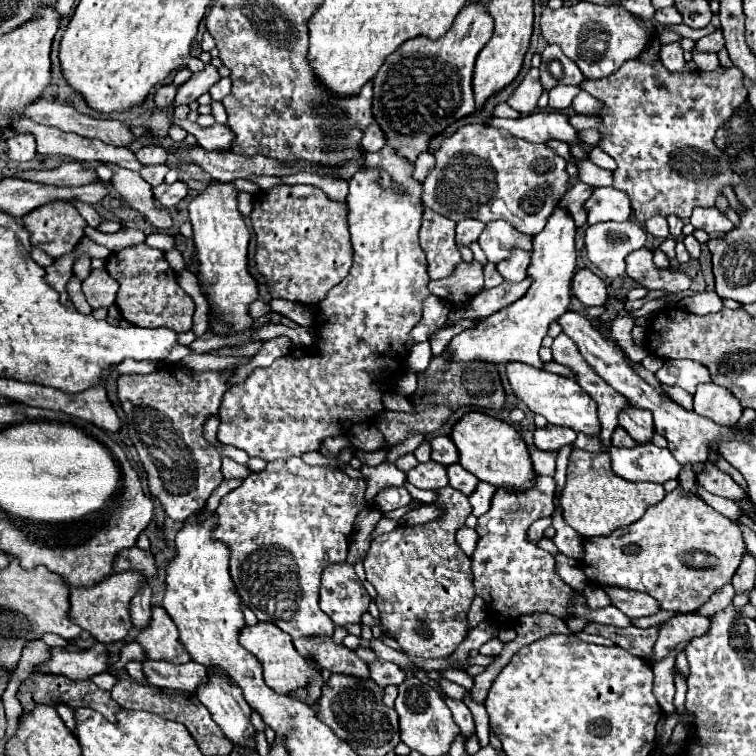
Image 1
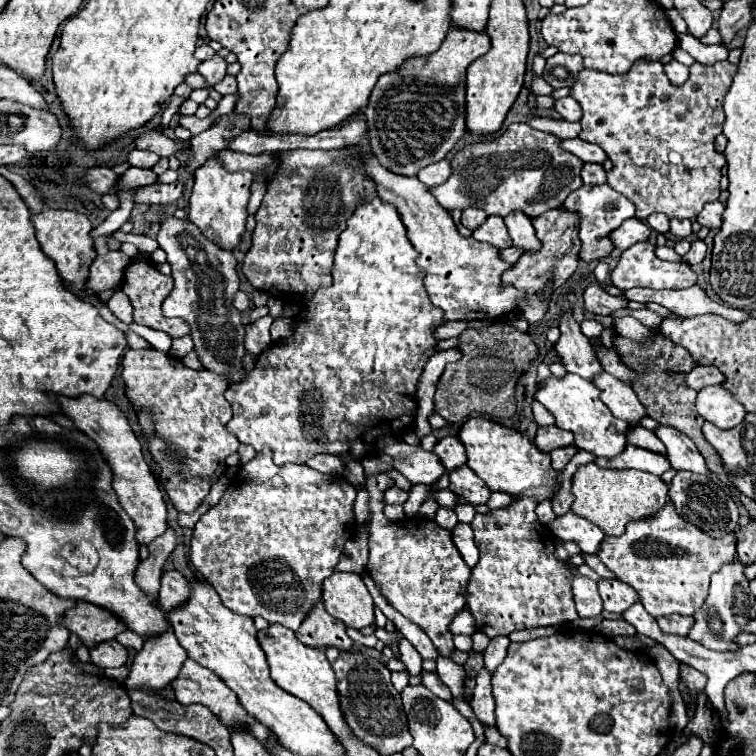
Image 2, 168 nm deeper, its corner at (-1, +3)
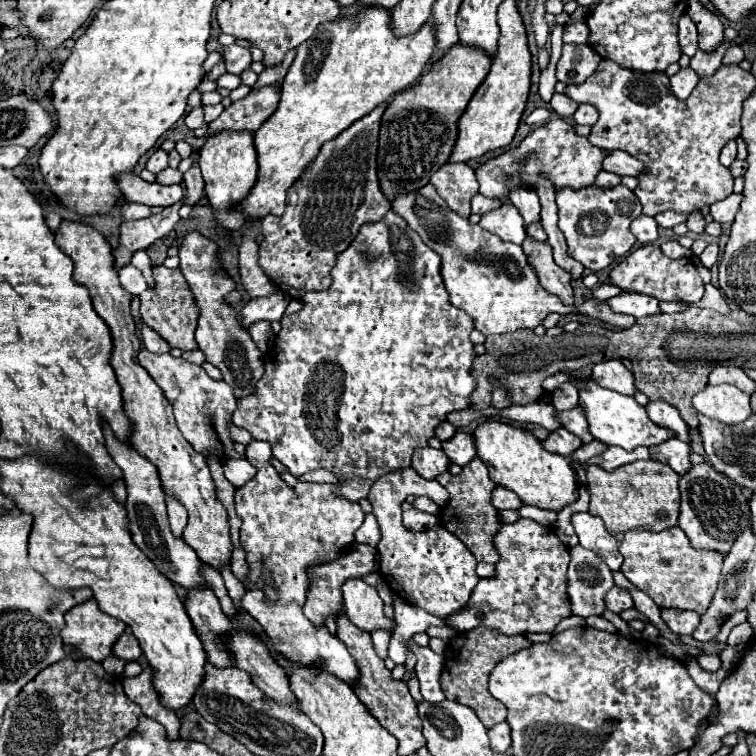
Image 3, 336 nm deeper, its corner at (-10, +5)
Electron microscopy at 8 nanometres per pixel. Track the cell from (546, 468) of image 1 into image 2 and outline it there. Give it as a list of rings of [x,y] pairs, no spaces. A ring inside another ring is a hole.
[[[567,445],[567,447],[563,447],[563,449],[551,451],[549,455],[551,455],[551,461],[553,461],[553,469],[557,469],[557,471],[565,469],[565,465],[571,461],[571,457],[573,457],[575,453],[577,453],[577,447],[575,447],[575,445]]]

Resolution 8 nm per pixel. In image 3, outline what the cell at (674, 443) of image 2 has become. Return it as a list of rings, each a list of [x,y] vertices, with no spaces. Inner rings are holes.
[[[650,401],[646,405],[646,413],[648,417],[658,423],[660,427],[670,427],[678,439],[690,443],[690,437],[688,437],[688,425],[682,421],[680,413],[666,401]]]

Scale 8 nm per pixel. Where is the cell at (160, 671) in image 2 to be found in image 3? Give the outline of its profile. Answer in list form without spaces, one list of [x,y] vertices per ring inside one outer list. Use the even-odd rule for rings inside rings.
[[[144,669],[138,677],[124,679],[122,685],[124,685],[124,693],[128,695],[128,699],[132,699],[136,705],[140,705],[142,715],[156,719],[160,725],[164,725],[168,741],[178,739],[180,721],[178,721],[176,713],[162,707],[160,697],[152,687],[152,671],[150,669]]]

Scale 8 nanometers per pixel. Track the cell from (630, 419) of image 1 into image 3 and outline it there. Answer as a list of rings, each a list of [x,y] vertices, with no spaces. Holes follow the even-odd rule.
[[[620,359],[596,363],[592,369],[592,381],[604,389],[614,389],[622,395],[634,395],[636,391],[634,377]]]

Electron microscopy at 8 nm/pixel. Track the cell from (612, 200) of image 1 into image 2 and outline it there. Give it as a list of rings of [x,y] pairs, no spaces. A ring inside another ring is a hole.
[[[607,183],[605,185],[581,185],[575,193],[571,193],[565,199],[565,209],[577,211],[581,215],[581,229],[579,229],[579,239],[581,239],[581,251],[579,257],[583,261],[595,261],[603,259],[613,251],[611,241],[607,239],[607,233],[617,229],[625,219],[635,215],[635,205],[615,189],[611,189]]]

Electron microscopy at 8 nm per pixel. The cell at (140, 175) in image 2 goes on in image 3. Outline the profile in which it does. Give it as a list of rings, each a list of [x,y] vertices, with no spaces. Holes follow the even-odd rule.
[[[164,169],[162,173],[156,175],[156,181],[162,183],[162,185],[178,185],[184,181],[184,175],[178,171],[178,169]]]

